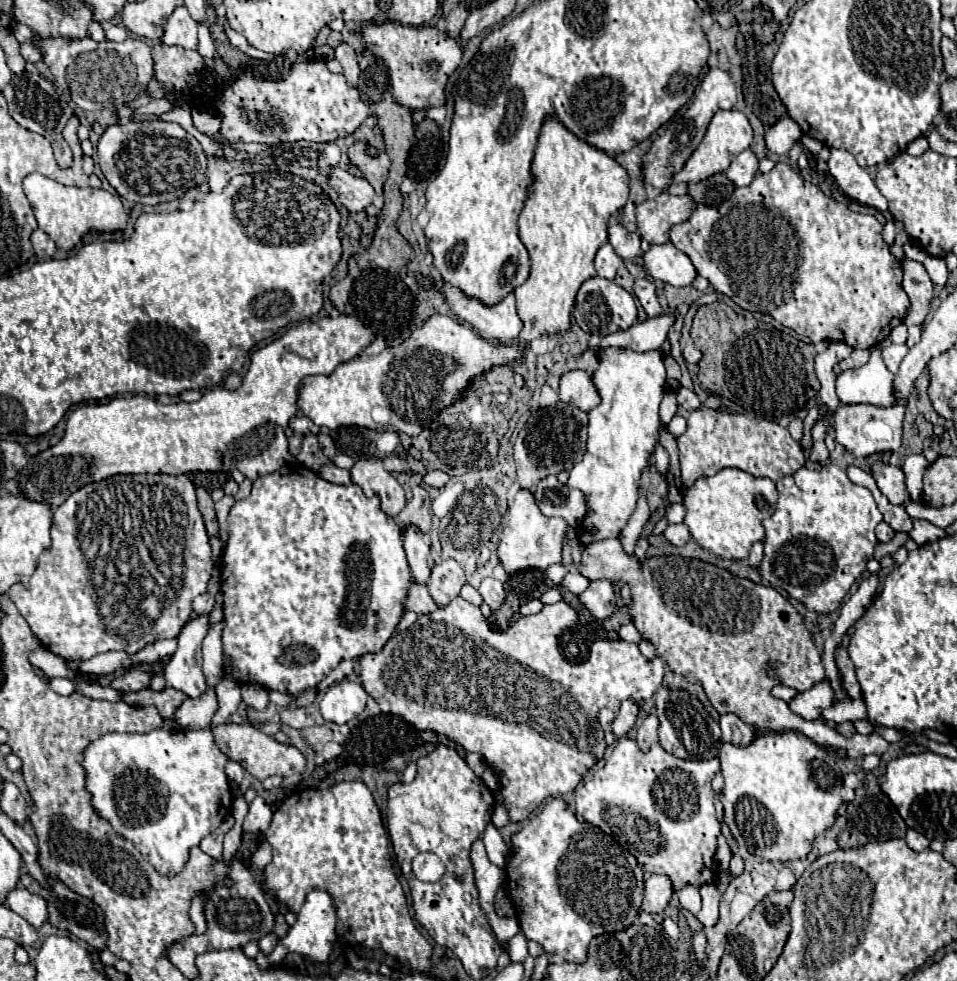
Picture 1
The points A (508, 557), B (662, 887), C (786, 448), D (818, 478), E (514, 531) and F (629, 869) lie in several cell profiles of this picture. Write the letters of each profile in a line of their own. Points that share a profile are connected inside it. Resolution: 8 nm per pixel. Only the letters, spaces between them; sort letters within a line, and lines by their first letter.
A E
B
C
D
F

